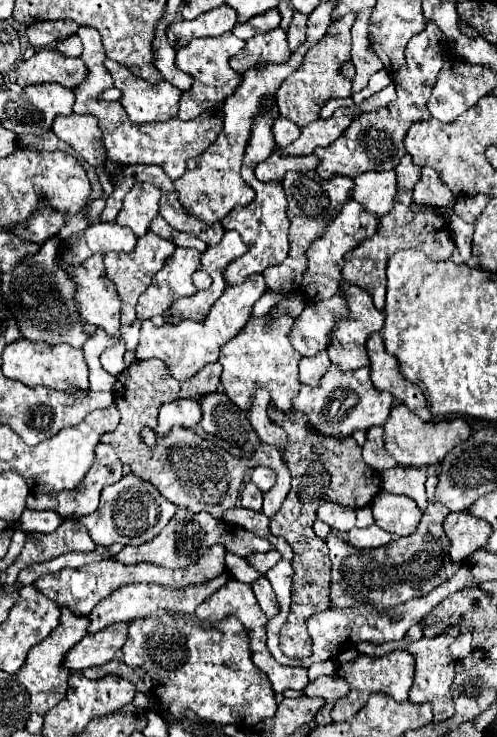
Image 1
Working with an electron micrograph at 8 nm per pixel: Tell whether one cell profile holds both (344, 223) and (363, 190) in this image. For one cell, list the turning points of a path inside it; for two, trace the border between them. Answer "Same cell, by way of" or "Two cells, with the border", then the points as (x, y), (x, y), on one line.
Two cells, with the border (351, 198), (354, 201), (360, 203), (362, 207), (364, 207), (365, 213), (375, 213), (379, 218)

